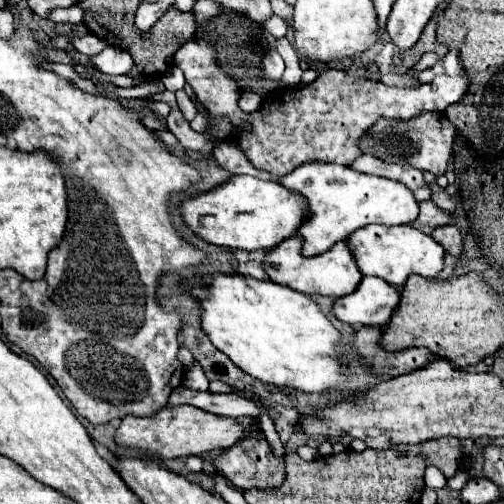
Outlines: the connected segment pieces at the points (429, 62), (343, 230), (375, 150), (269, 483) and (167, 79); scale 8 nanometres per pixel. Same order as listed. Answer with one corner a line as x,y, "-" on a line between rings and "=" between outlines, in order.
427,53
421,58
419,63
417,63
414,67
409,69
404,75
413,78
420,71
433,67
437,63
437,61
438,61
437,54
=
304,163
280,181
284,187
302,193
310,205
310,219
298,231
304,239
302,255
308,257
328,251
334,243
344,241
348,235
366,225
410,225
418,217
418,201
406,185
392,179
358,173
344,165
=
424,111
410,121
400,119
378,119
366,135
360,139
360,151
374,155
388,163
406,163
420,171
432,171
434,175
446,173
446,167
452,159
452,145
454,145
456,127
446,119
444,113
430,113
=
252,431
246,437
242,437
238,443
228,447
222,455
218,455
214,461
216,473
220,473
226,481
230,481
234,487
246,491
246,489
272,489
280,487
286,481
286,467
284,459
274,455
272,447
268,445
266,437
260,431
=
172,67
170,71
166,71
166,73
160,77
160,81
162,81
164,87
170,89
170,91
184,89
184,75
182,75
182,69
178,69
178,67

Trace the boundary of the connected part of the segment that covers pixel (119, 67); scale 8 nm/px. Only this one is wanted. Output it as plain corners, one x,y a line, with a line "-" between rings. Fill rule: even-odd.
112,45
106,47
102,53
90,57
90,61
96,65
98,71
108,75
128,75
134,69
134,61
130,59
130,55

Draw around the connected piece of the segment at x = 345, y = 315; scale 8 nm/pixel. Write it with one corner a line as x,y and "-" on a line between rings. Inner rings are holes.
364,277
358,289
346,297
336,299
334,315
352,325
378,325
384,327
396,307
400,305
400,289
380,277

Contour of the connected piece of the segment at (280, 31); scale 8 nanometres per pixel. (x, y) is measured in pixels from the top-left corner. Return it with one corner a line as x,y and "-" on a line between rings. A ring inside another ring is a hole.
272,15
266,23
264,23
264,27
268,29
268,33
272,33
274,37
284,37
286,35
286,31
288,31
288,25
286,25
286,21
284,19
280,19
280,17
276,17
276,15

